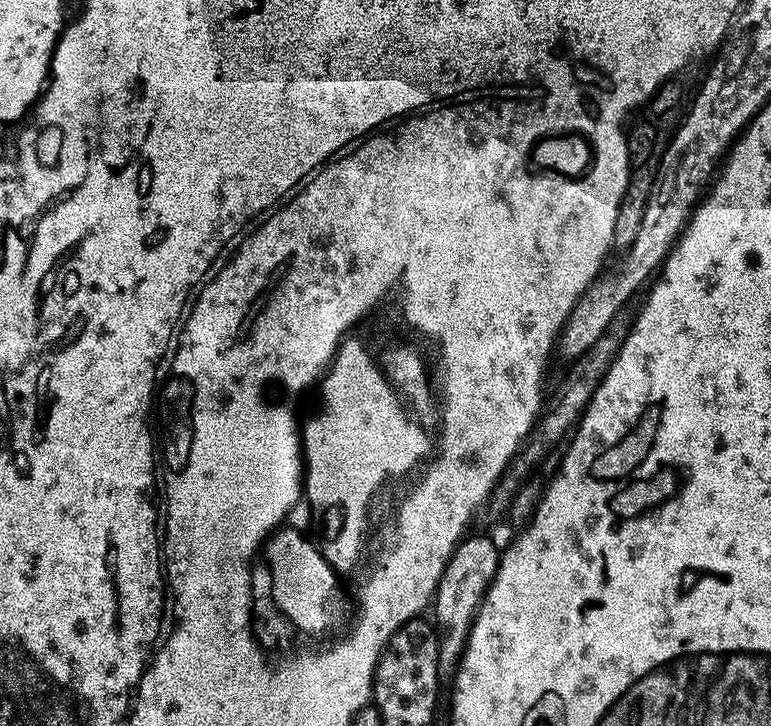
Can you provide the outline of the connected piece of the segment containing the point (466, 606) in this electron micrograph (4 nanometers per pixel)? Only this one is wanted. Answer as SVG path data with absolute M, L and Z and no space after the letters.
M491 535L472 536L461 539L447 557L444 573L436 587L434 609L436 608L435 627L439 632L440 666L444 670L455 669L464 653L464 646L468 643L468 631L476 621L476 614L480 611L480 603L492 585L492 579L500 565L501 549L496 547L496 541Z

